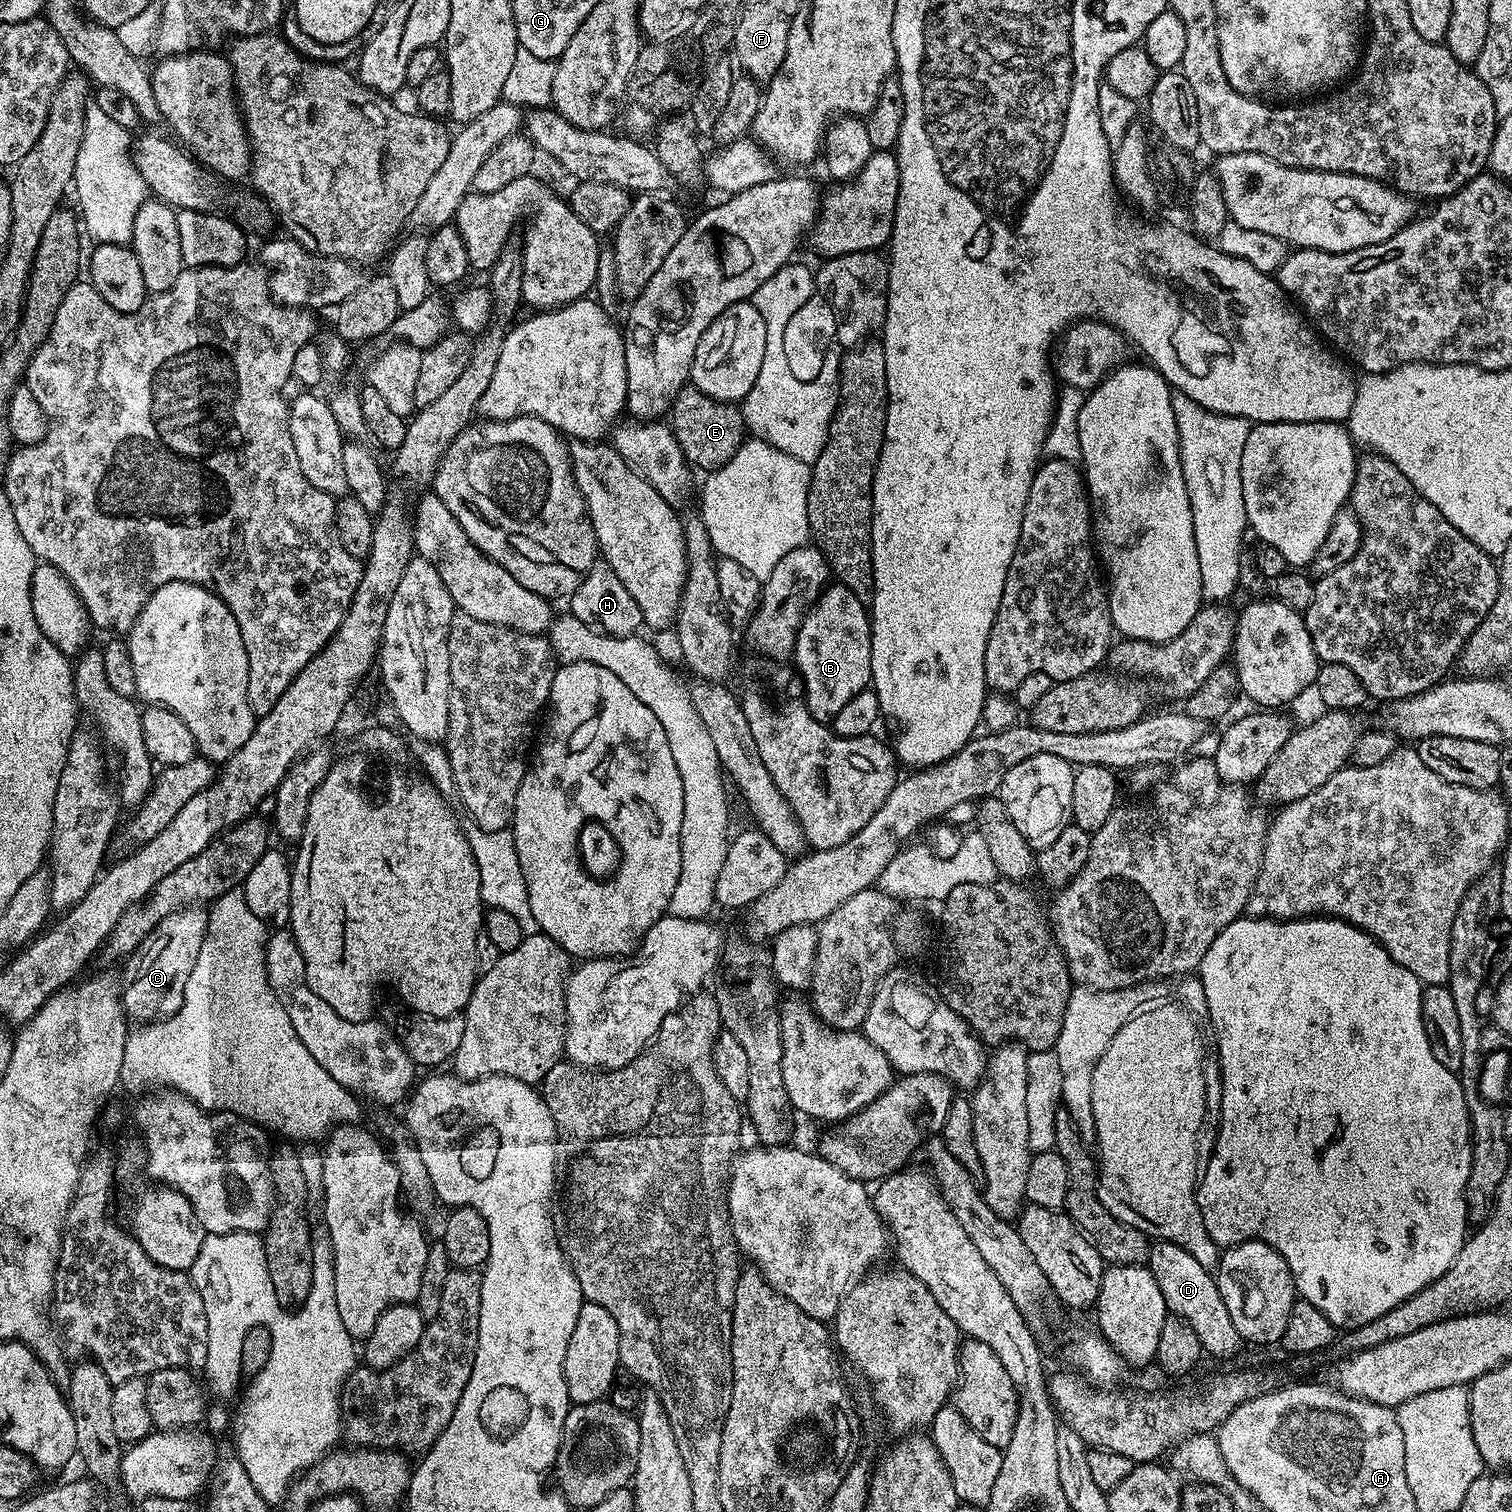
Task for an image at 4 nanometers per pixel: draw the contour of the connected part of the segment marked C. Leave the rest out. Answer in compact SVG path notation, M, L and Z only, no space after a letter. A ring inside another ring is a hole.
M189 906L171 912L158 922L158 926L154 926L154 930L150 930L150 934L146 934L146 938L142 938L140 945L127 957L123 965L122 999L124 1011L133 1021L168 1020L182 1006L186 982L190 978L190 970L194 970L198 962L198 950L202 950L208 925L208 912L202 909Z

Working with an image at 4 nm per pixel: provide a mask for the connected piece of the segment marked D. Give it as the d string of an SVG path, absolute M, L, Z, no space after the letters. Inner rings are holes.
M1165 1240L1155 1241L1148 1249L1146 1267L1154 1274L1158 1290L1162 1290L1169 1313L1190 1322L1194 1334L1198 1334L1201 1349L1207 1355L1209 1352L1212 1356L1232 1356L1242 1347L1238 1330L1234 1330L1234 1322L1230 1318L1230 1310L1226 1310L1226 1302L1222 1302L1215 1275L1203 1268L1191 1254L1186 1254L1182 1246L1174 1246L1174 1242Z

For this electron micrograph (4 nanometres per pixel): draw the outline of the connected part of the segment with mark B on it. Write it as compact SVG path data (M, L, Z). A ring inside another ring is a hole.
M829 583L820 593L815 604L800 624L796 632L796 651L794 653L794 667L804 681L804 701L808 704L810 714L818 722L831 725L835 721L838 710L854 698L854 694L865 691L872 678L872 621L865 601L852 593L845 584Z

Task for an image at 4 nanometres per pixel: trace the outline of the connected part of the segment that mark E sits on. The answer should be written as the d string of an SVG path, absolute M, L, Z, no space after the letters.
M693 386L681 388L679 394L672 399L671 416L671 430L676 435L678 446L682 446L689 465L696 470L704 468L705 473L713 472L715 468L730 462L730 458L734 458L746 439L743 411L735 403L715 400Z

